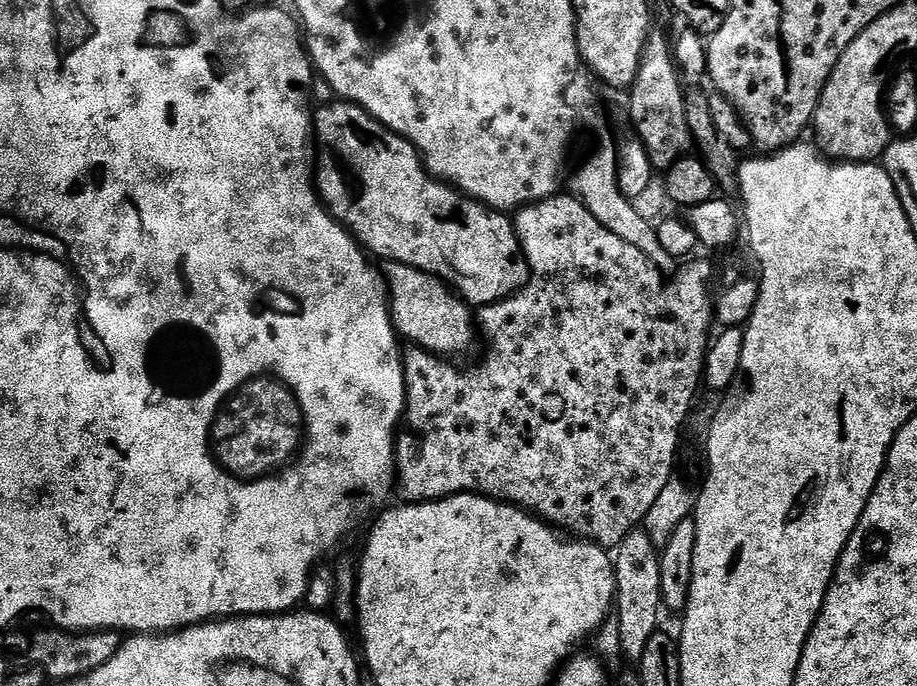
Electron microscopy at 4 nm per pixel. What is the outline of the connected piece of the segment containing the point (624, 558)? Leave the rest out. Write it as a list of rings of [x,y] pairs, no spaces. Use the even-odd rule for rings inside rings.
[[[642,528],[633,529],[617,545],[614,552],[616,599],[614,613],[618,616],[620,644],[623,657],[638,662],[645,653],[646,644],[659,629],[661,608],[661,568],[659,551]]]

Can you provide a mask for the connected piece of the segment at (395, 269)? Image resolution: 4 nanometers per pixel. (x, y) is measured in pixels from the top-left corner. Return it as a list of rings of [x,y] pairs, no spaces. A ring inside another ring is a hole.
[[[397,260],[383,261],[382,267],[382,284],[386,289],[392,326],[397,337],[405,341],[408,339],[409,345],[424,348],[441,358],[456,358],[452,356],[460,356],[471,350],[472,343],[478,340],[473,309],[444,281]]]

